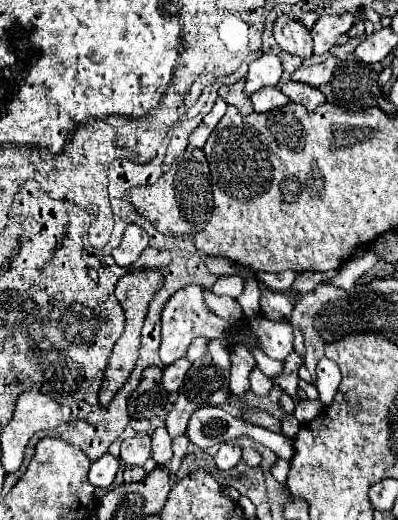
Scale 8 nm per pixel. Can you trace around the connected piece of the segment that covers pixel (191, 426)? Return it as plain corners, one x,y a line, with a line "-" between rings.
212,405
194,411
188,423
188,439
200,449
226,443
238,435
248,435
248,431
250,423
228,415
222,407

